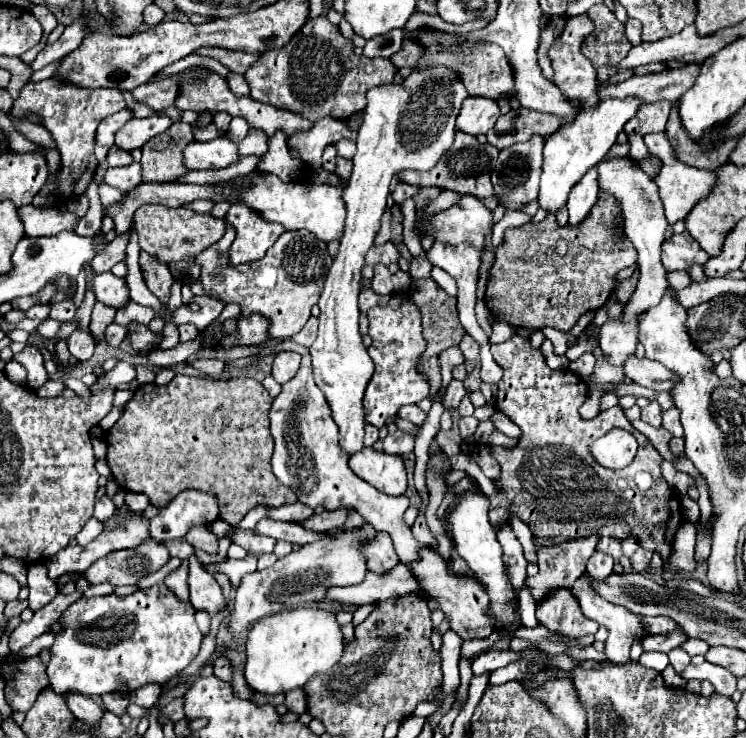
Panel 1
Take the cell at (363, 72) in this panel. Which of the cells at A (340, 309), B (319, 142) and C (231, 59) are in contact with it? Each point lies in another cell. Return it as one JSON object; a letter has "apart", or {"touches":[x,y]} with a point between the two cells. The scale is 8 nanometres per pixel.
{"A":{"touches":[369,89]},"B":{"touches":[329,115]},"C":{"touches":[251,64]}}

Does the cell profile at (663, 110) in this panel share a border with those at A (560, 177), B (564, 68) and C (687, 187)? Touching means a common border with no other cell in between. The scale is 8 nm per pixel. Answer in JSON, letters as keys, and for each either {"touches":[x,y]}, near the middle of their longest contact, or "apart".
{"A":{"touches":[631,117]},"B":"apart","C":{"touches":[653,132]}}

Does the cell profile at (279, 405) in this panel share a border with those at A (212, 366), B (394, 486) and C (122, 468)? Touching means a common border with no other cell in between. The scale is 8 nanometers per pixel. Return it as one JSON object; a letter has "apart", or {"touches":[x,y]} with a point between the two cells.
{"A":"apart","B":{"touches":[370,483]},"C":{"touches":[272,453]}}

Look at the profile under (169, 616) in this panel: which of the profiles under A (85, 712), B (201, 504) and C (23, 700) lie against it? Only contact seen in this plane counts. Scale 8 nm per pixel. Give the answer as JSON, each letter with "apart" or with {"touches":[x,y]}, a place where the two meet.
{"A":{"touches":[77,692]},"B":"apart","C":{"touches":[47,675]}}

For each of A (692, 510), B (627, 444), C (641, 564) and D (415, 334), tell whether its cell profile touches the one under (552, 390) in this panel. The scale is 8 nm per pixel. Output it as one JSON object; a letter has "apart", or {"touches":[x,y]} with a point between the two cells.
{"A":{"touches":[681,508]},"B":{"touches":[605,434]},"C":{"touches":[646,548]},"D":"apart"}

